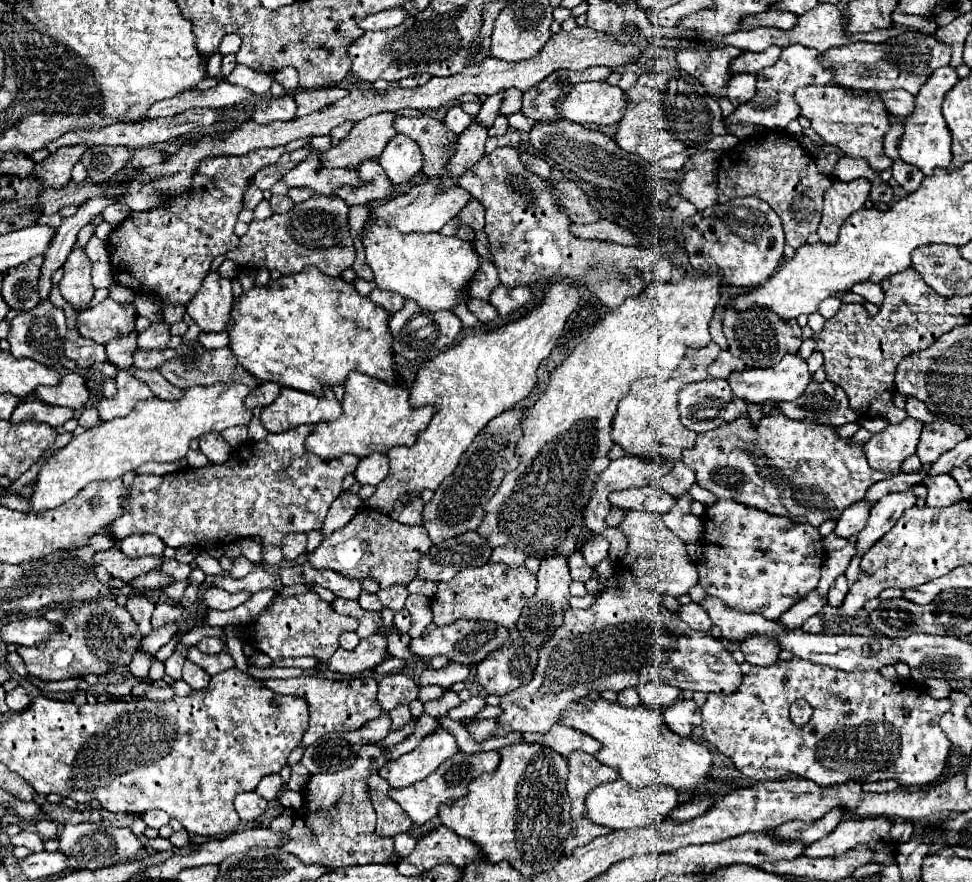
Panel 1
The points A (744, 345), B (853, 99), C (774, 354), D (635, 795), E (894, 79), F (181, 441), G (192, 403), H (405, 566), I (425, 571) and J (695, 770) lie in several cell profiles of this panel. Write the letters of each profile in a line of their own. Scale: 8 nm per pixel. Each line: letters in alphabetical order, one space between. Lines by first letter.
A C
B
D
E
F G
H
I
J

